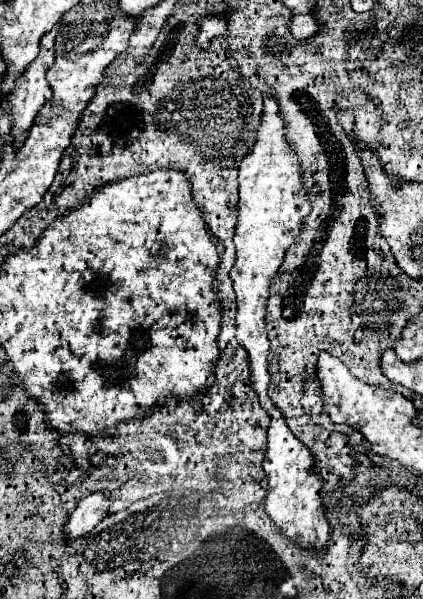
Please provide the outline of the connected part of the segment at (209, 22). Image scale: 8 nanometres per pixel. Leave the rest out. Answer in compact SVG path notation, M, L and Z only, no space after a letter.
M204 17L200 19L200 33L196 35L196 45L206 49L212 37L226 35L226 19L224 17Z

